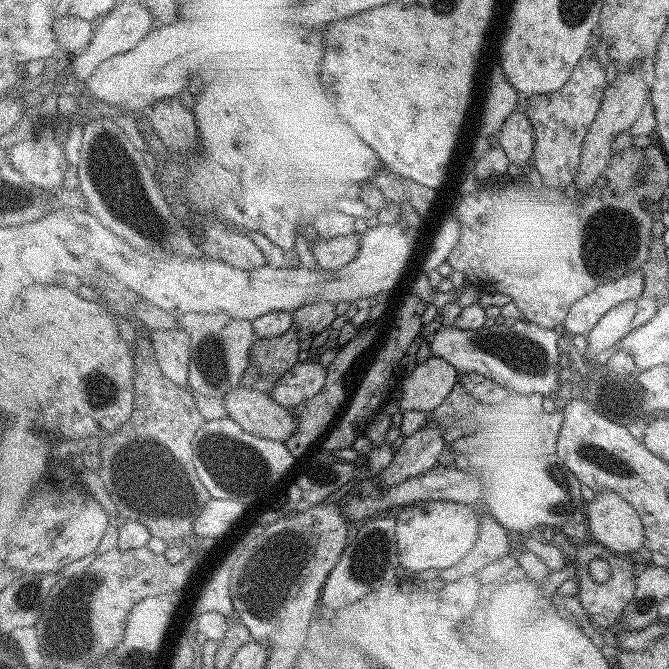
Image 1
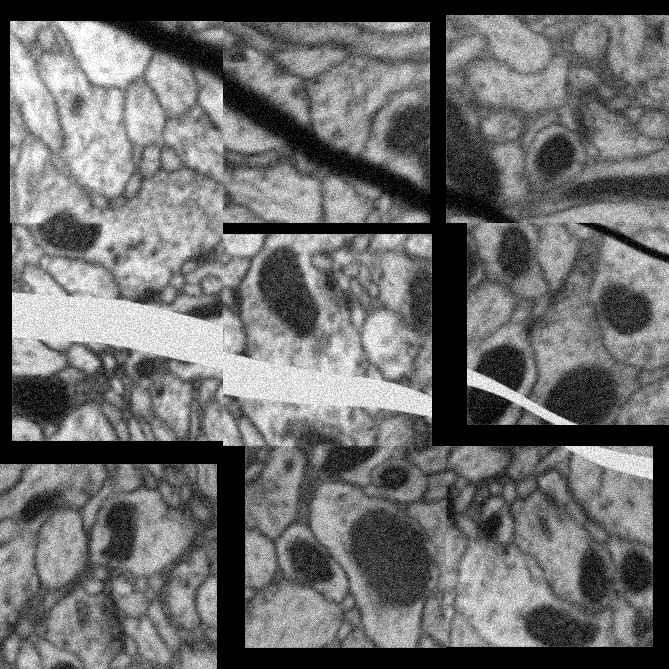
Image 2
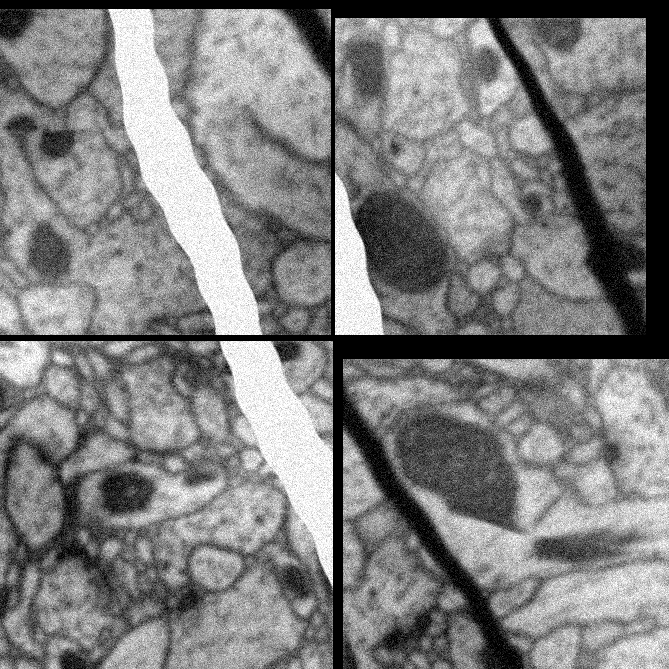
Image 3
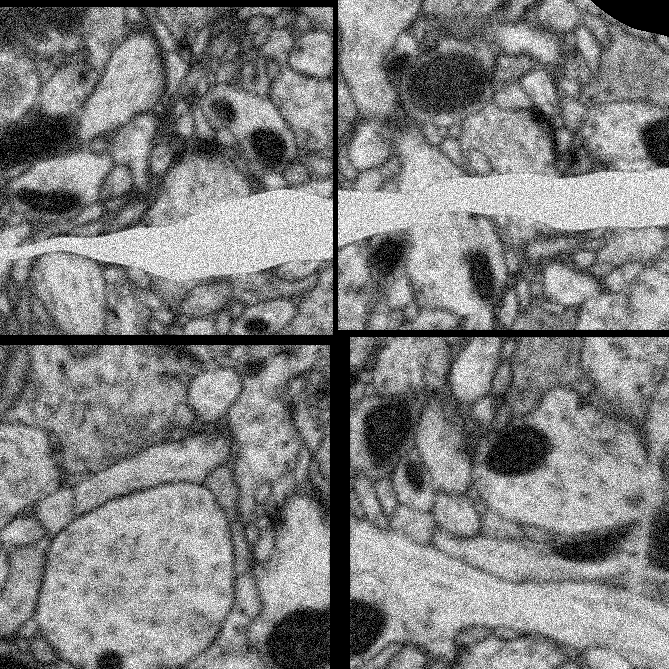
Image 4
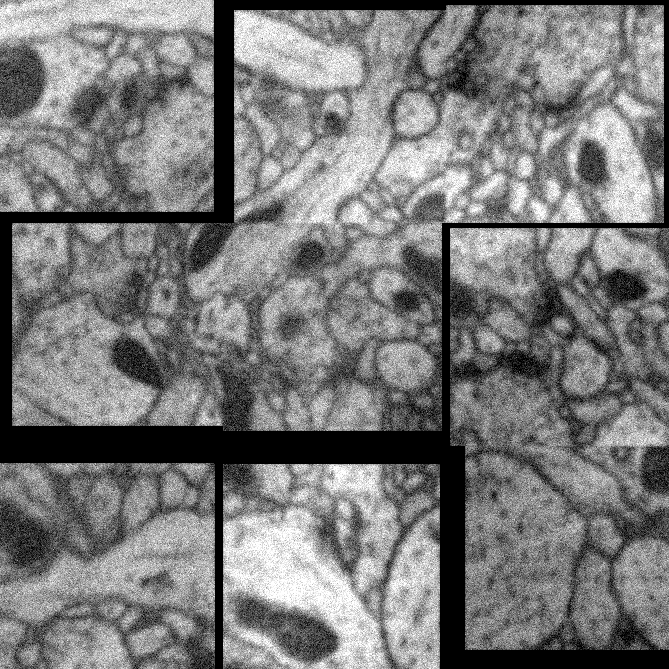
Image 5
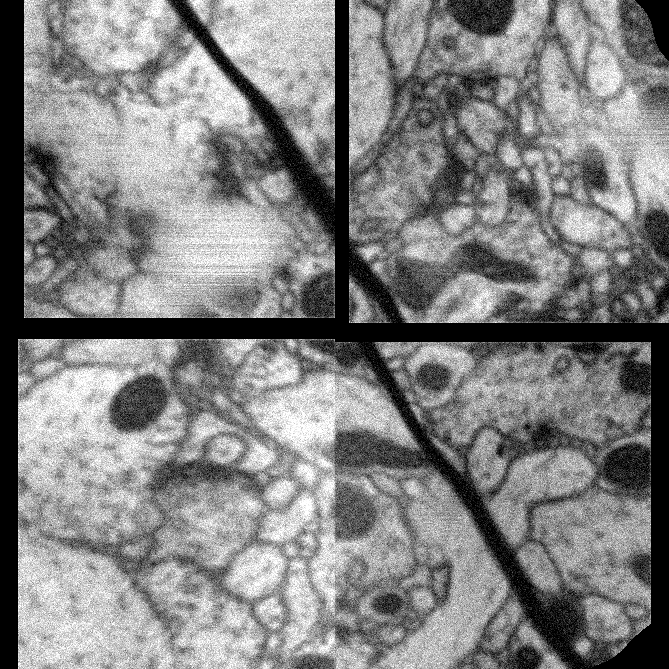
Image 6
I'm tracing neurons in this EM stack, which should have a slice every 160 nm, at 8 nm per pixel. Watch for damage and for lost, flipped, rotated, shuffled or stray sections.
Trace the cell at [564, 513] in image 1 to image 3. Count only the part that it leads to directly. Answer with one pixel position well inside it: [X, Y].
[142, 495]

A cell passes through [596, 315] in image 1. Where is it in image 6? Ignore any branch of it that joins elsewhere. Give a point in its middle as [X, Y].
[482, 123]

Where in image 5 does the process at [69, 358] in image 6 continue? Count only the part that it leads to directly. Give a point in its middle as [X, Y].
[174, 411]

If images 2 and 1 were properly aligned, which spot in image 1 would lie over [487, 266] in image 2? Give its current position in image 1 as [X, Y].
[233, 353]

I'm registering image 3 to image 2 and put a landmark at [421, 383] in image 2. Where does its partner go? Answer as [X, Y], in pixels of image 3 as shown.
[444, 38]

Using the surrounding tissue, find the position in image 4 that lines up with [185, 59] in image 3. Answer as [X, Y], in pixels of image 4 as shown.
[61, 552]

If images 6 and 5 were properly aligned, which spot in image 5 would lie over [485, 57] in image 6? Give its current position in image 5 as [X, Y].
[625, 437]

